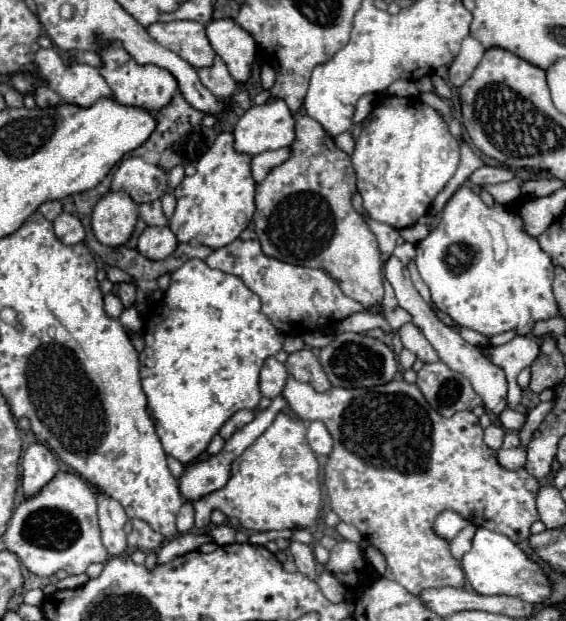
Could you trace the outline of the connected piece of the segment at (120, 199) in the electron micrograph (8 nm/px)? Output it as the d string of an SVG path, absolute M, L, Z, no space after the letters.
M124 190L108 192L98 200L92 212L94 236L106 246L120 246L132 236L136 218L136 204Z

